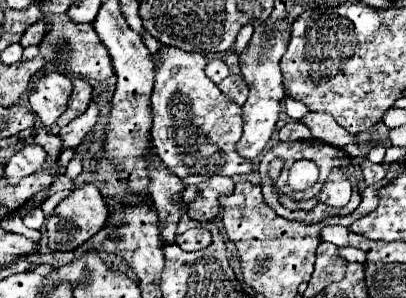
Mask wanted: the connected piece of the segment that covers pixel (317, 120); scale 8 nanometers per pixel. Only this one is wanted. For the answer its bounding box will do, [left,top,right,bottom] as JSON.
[298,112,368,148]

